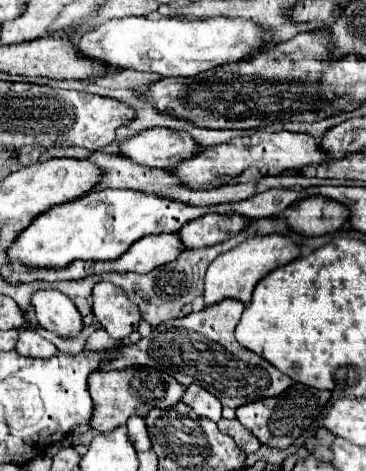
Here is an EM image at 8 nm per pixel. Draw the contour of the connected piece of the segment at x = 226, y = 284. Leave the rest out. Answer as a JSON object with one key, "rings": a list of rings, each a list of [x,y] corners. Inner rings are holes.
{"rings":[[[272,234],[272,236],[252,236],[252,238],[244,240],[240,246],[218,256],[208,266],[208,272],[204,278],[204,292],[202,292],[204,306],[218,304],[226,298],[234,298],[234,300],[240,300],[242,304],[250,304],[252,292],[254,292],[254,286],[258,284],[258,280],[264,278],[274,268],[292,262],[296,256],[298,256],[298,246],[286,236]]]}

